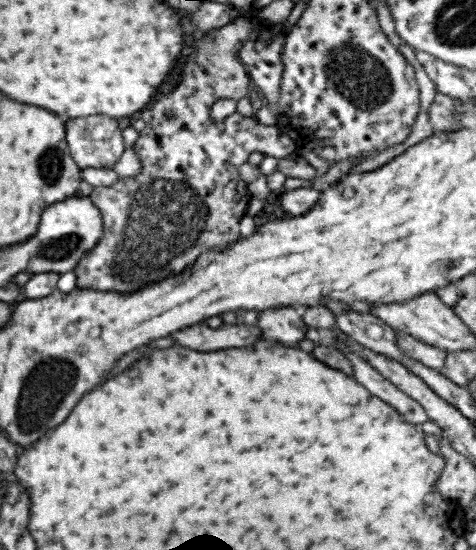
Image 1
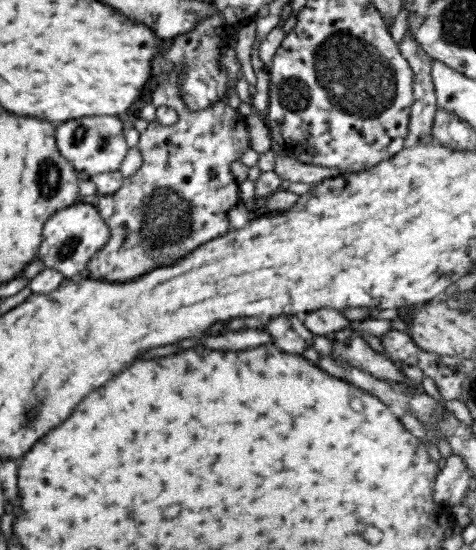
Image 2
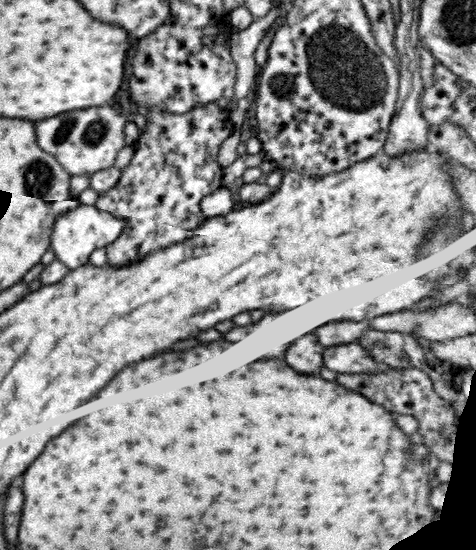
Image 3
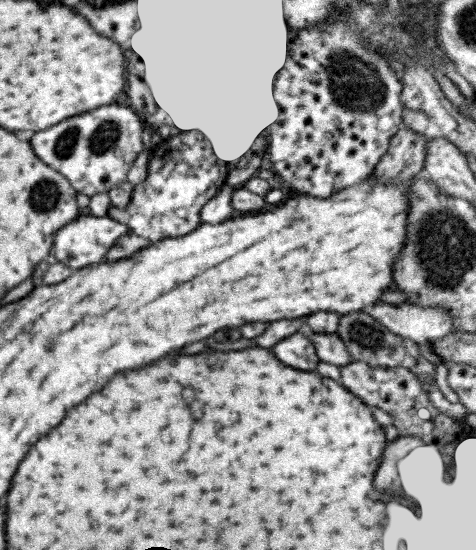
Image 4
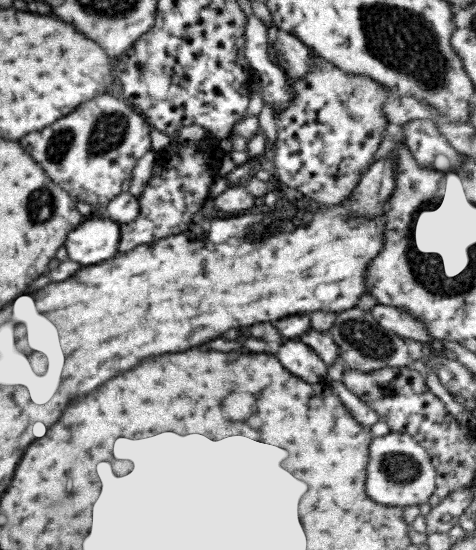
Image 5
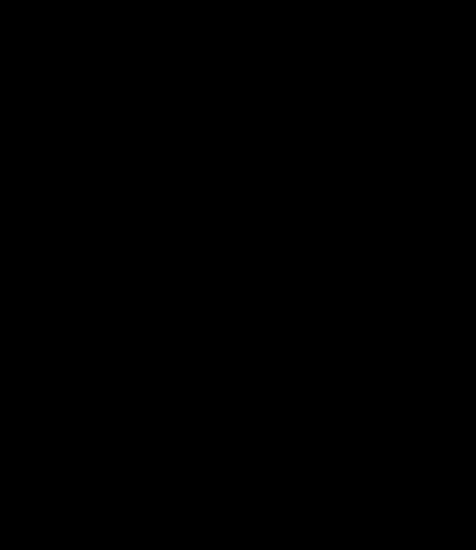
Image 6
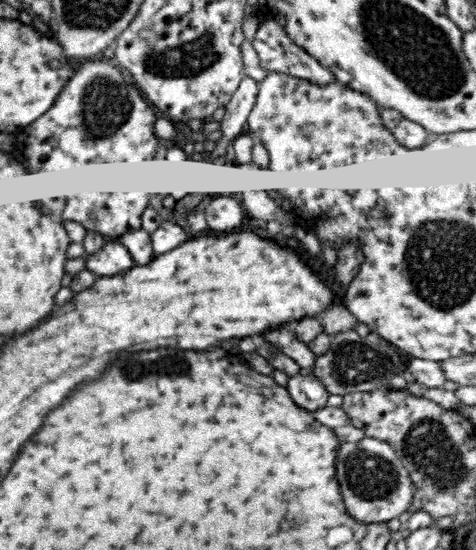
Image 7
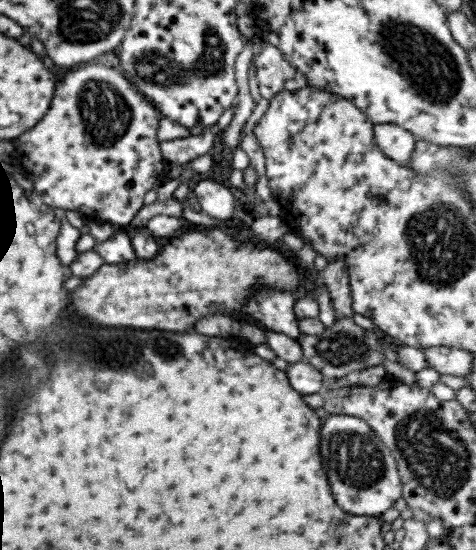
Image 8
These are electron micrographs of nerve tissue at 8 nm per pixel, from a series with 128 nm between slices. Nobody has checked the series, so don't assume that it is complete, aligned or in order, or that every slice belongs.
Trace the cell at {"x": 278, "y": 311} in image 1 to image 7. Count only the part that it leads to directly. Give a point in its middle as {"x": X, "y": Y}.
{"x": 306, "y": 390}

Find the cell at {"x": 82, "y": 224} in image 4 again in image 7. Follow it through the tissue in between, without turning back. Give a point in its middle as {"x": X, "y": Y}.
{"x": 114, "y": 258}

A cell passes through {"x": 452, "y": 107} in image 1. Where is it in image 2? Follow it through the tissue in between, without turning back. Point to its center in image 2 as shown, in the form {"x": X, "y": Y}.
{"x": 449, "y": 131}

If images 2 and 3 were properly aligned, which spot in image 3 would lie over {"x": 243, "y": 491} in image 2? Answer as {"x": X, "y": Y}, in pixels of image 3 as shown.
{"x": 252, "y": 499}

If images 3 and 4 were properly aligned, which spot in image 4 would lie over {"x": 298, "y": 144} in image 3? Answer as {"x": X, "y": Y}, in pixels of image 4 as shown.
{"x": 308, "y": 155}

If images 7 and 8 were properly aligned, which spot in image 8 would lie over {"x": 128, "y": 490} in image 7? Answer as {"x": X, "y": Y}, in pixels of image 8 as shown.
{"x": 127, "y": 483}

